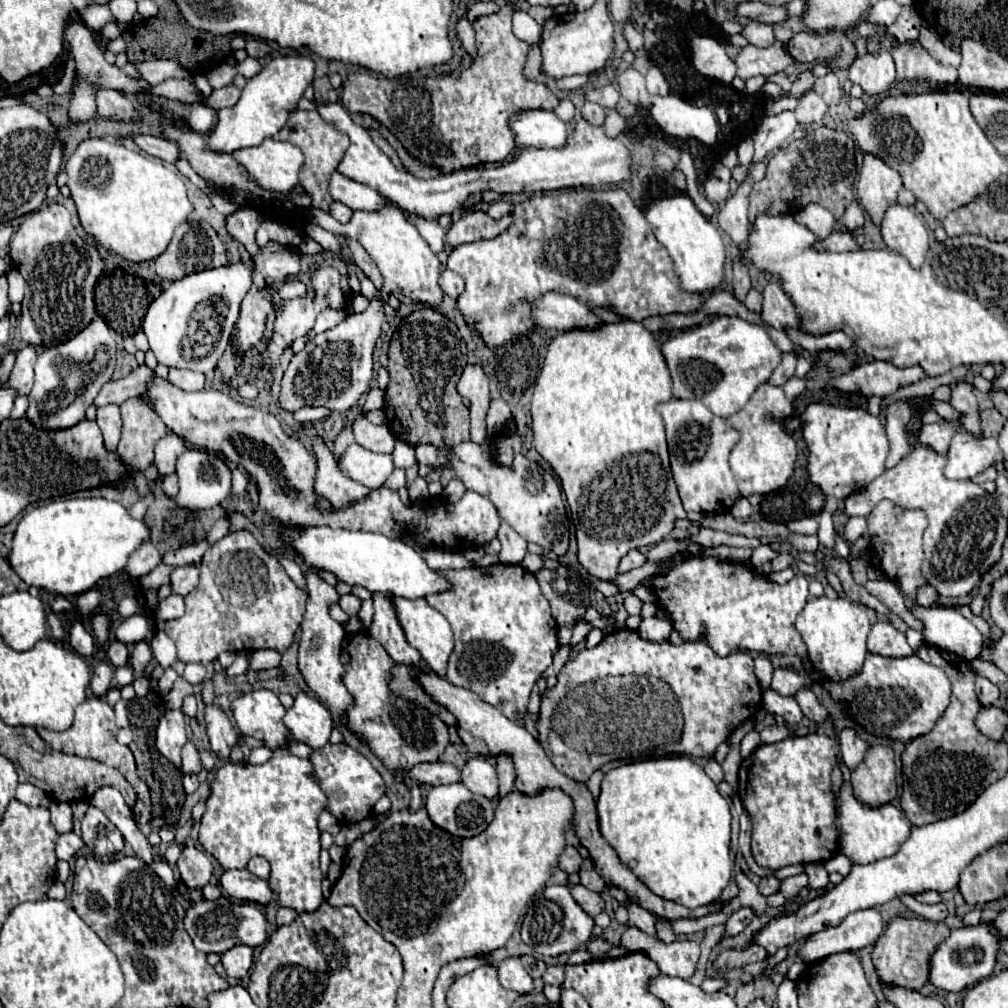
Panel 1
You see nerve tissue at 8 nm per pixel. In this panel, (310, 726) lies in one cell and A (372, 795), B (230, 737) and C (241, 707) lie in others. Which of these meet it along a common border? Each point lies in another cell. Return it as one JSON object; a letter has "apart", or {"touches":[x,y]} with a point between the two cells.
{"A":{"touches":[321,746]},"B":"apart","C":{"touches":[286,727]}}

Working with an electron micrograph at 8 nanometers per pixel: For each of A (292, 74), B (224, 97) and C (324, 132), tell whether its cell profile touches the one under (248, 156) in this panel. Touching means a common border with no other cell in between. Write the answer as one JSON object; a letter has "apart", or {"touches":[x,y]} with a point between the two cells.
{"A":{"touches":[254,145]},"B":"apart","C":{"touches":[298,148]}}

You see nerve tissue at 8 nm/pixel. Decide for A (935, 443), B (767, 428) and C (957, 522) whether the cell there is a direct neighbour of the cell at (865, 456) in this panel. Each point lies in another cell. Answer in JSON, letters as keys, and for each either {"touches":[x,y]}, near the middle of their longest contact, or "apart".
{"A":"apart","B":{"touches":[786,426]},"C":{"touches":[866,485]}}

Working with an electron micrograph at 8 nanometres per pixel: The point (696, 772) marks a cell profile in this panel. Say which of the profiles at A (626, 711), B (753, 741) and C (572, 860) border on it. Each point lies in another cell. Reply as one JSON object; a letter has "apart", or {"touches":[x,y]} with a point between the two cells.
{"A":{"touches":[667,757]},"B":"apart","C":"apart"}

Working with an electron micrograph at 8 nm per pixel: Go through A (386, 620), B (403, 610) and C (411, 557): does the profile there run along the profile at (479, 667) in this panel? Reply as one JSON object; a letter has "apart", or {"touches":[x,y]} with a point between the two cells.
{"A":"apart","B":{"touches":[450,628]},"C":{"touches":[445,590]}}

